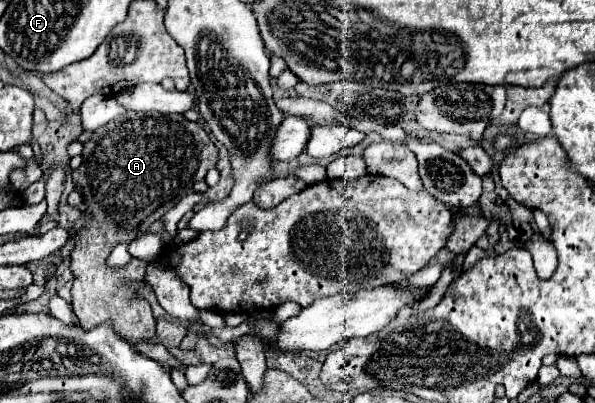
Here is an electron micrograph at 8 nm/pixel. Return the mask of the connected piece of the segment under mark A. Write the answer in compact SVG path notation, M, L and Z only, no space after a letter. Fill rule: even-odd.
M127 113L103 127L97 129L95 137L85 143L83 149L83 163L79 169L73 171L73 181L77 187L81 187L87 203L87 211L77 221L75 229L75 249L71 253L71 269L75 275L75 283L71 289L71 307L73 313L79 319L79 325L85 331L91 331L93 327L105 323L111 319L113 331L125 339L131 345L137 345L141 341L151 341L155 335L155 317L151 313L151 307L145 299L141 299L137 293L133 293L133 281L141 281L145 277L145 261L131 259L131 263L123 269L109 269L105 265L107 255L111 249L121 243L135 237L137 225L155 211L161 203L171 201L183 193L189 193L195 181L203 181L207 171L215 167L217 163L217 147L209 139L209 135L203 131L199 123L187 121L183 115L163 115L163 113ZM121 279L125 279L125 285L119 285Z

